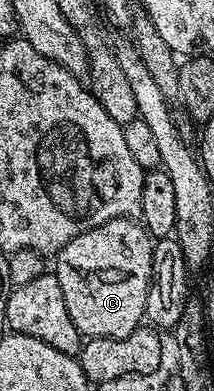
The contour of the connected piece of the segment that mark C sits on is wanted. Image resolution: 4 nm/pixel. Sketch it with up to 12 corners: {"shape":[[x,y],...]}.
{"shape":[[122,216],[53,257],[80,337],[145,320],[152,237]]}

